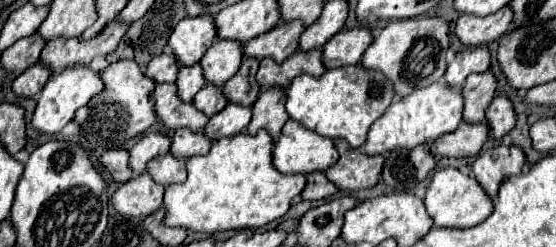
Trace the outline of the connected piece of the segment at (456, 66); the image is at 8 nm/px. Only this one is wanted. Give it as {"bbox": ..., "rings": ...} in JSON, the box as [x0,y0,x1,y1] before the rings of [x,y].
{"bbox":[445,46,491,88],"rings":[[[479,46],[479,48],[465,48],[461,52],[455,54],[453,62],[447,66],[445,72],[445,82],[453,84],[453,88],[461,88],[461,84],[465,82],[465,78],[471,72],[485,72],[491,64],[491,54],[487,46]]]}

